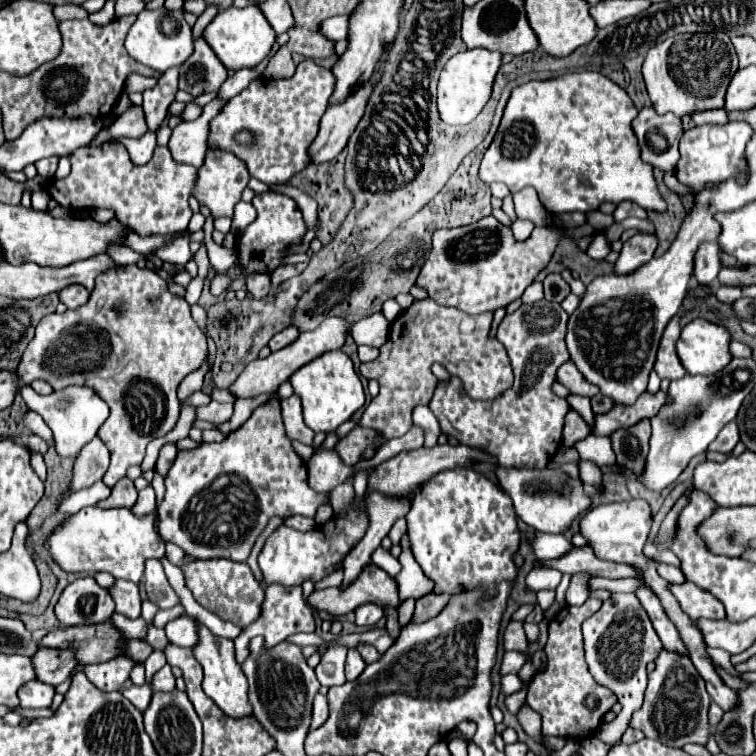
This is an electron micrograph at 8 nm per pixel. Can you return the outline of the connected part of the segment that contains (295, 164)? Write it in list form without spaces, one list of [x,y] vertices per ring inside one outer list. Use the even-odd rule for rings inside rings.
[[[311,58],[297,66],[293,78],[255,80],[255,84],[249,84],[239,96],[231,98],[209,122],[207,148],[233,152],[245,162],[249,174],[265,184],[285,184],[307,166],[307,144],[311,144],[319,132],[319,122],[333,86],[335,78],[331,70],[315,64]],[[241,130],[253,136],[251,144],[239,144],[235,140],[235,134]]]

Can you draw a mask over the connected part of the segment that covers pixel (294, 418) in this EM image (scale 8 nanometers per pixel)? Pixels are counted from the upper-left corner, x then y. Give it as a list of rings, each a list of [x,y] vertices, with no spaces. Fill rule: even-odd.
[[[293,394],[287,400],[281,400],[281,414],[283,414],[287,438],[299,440],[303,444],[311,444],[313,432],[303,422],[303,416],[301,416],[301,398],[297,394]]]

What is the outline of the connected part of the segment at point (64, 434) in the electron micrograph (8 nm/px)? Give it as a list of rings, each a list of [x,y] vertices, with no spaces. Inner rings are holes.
[[[23,386],[21,388],[21,396],[27,402],[27,406],[37,412],[45,424],[53,430],[53,438],[55,438],[55,448],[59,452],[59,456],[67,458],[67,456],[77,456],[81,452],[81,448],[95,438],[97,430],[101,428],[101,424],[107,420],[109,416],[109,406],[105,404],[105,400],[95,394],[93,388],[89,386],[67,386],[59,392],[53,392],[49,396],[39,396],[31,386]]]

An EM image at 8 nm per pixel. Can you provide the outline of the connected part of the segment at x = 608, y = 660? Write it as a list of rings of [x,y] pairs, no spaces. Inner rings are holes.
[[[613,594],[609,600],[605,600],[599,612],[583,622],[583,638],[591,676],[599,684],[613,690],[623,706],[612,722],[602,723],[596,732],[600,740],[616,743],[627,730],[631,714],[639,708],[639,704],[643,704],[643,694],[647,688],[647,664],[659,656],[663,644],[635,594]]]

